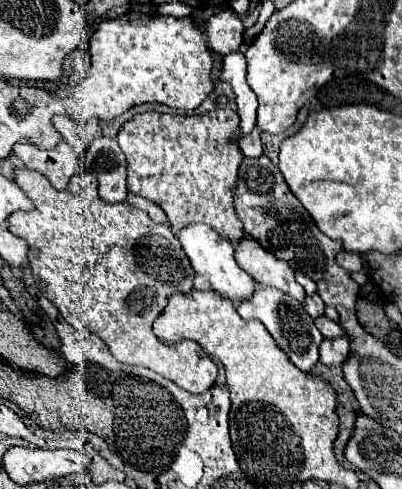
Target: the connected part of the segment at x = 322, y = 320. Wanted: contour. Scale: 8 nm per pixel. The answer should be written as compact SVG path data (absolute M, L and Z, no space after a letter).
M326 315L314 319L314 323L316 323L318 331L320 331L324 337L328 337L328 339L334 339L334 337L348 337L348 335L344 333L344 329L340 329L340 325L338 325L336 321L330 321Z

